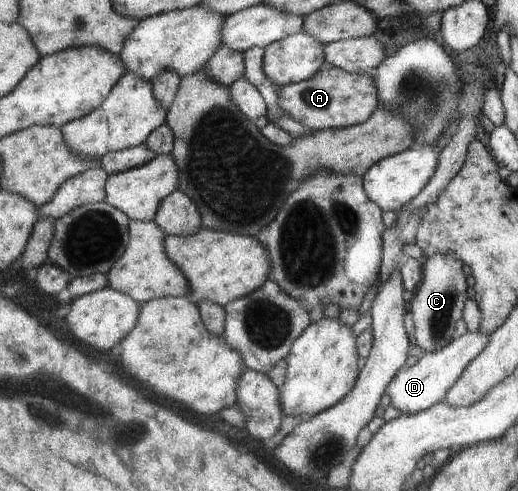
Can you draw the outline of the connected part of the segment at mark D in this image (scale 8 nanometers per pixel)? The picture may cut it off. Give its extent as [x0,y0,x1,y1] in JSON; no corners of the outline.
[385,332,487,415]

